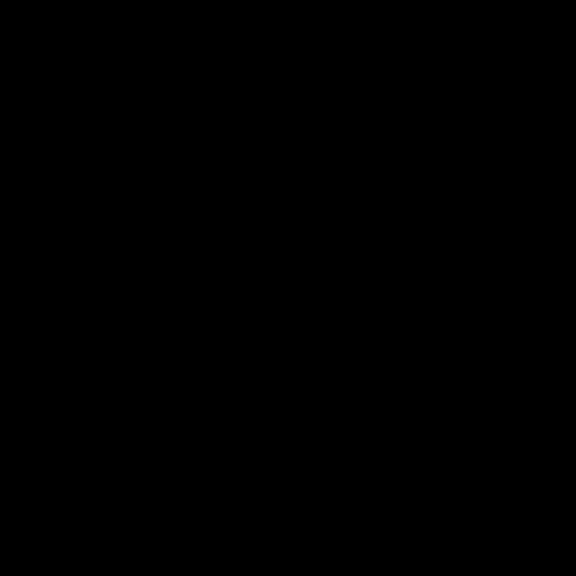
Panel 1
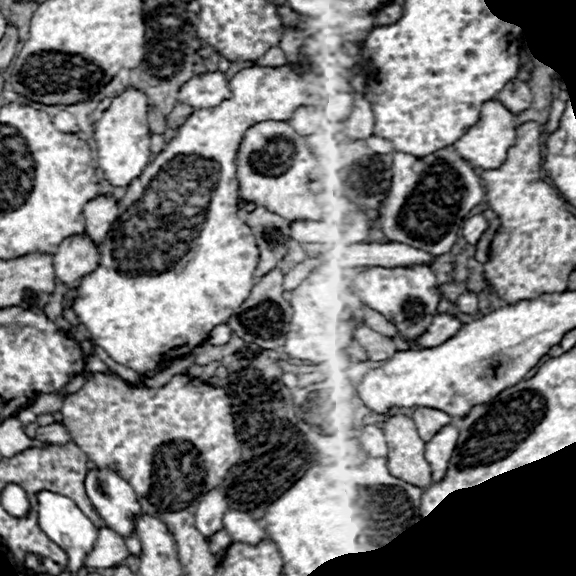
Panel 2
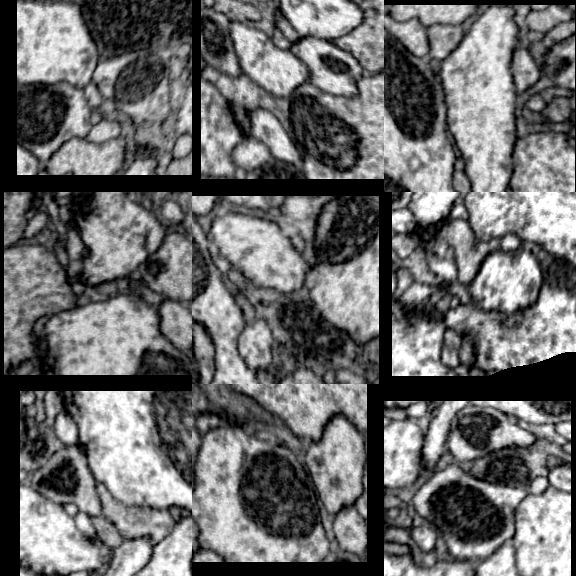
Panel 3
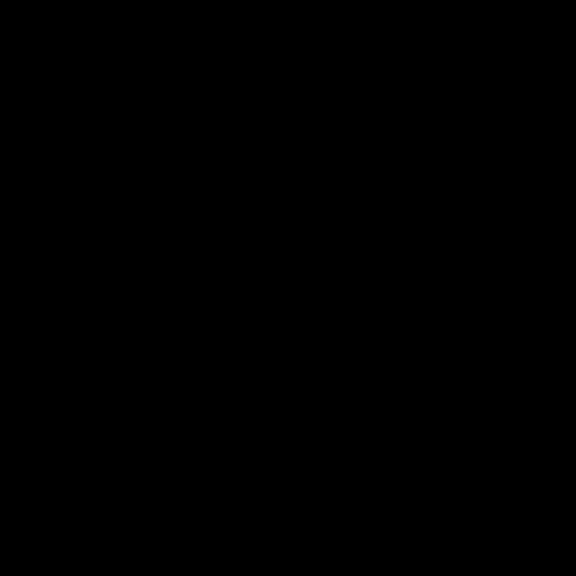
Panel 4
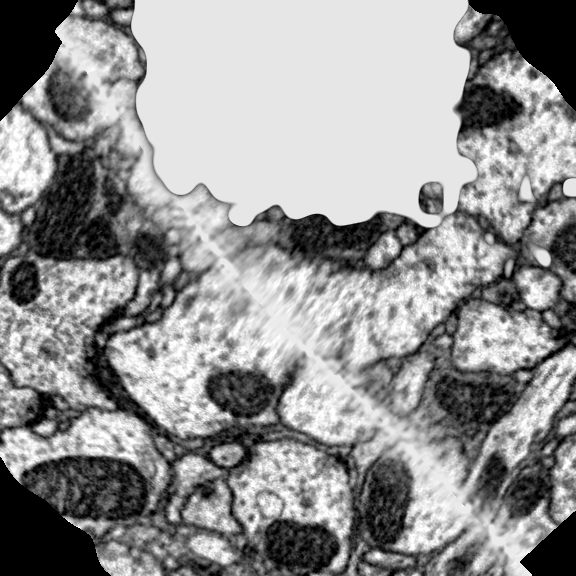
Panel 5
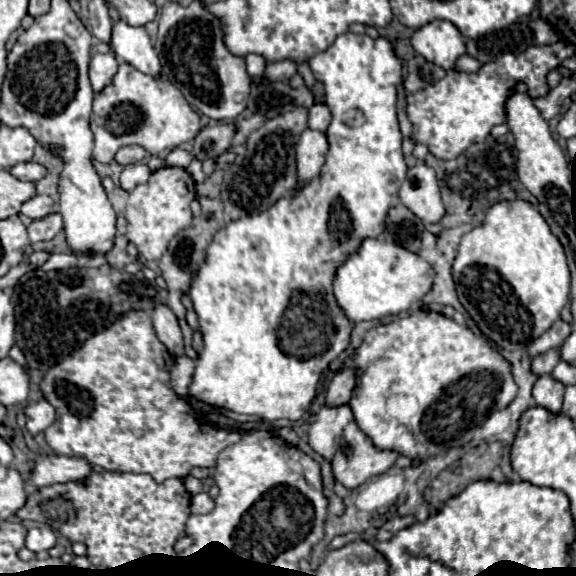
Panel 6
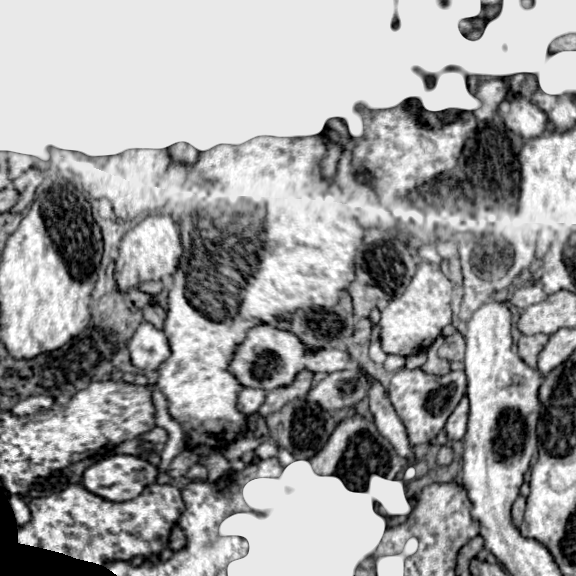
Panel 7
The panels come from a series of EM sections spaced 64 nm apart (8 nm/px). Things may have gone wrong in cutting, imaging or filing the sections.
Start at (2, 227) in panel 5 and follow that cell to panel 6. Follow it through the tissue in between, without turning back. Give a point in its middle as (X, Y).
(4, 380)

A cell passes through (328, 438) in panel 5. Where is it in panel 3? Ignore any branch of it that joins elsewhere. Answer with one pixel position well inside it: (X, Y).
(253, 246)

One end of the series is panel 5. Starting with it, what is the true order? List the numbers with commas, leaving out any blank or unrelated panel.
5, 6, 7, 2, 3

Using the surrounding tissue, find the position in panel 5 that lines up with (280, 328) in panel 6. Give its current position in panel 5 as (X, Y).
(227, 376)

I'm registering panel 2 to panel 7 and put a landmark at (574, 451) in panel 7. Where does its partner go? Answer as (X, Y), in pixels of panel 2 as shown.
(549, 411)

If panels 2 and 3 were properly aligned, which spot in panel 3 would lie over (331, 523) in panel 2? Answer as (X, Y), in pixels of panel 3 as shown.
(35, 56)

